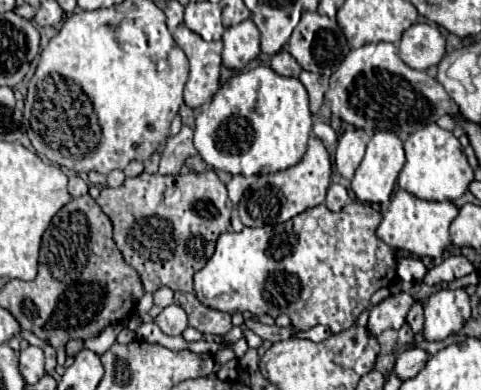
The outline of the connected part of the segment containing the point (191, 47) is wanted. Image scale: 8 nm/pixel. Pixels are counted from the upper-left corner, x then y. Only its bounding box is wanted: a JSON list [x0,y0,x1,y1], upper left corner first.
[173,24,223,108]

